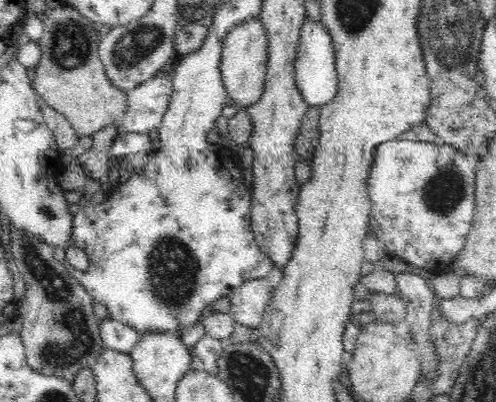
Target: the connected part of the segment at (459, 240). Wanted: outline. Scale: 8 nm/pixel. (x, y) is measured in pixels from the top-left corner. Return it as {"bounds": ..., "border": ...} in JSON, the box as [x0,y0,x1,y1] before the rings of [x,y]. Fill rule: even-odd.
{"bounds":[367,139,479,276],"border":[[[396,139],[376,146],[367,194],[371,201],[369,232],[384,243],[387,255],[399,257],[408,269],[428,276],[451,272],[452,260],[464,249],[475,218],[475,169],[479,156],[440,142]]]}

